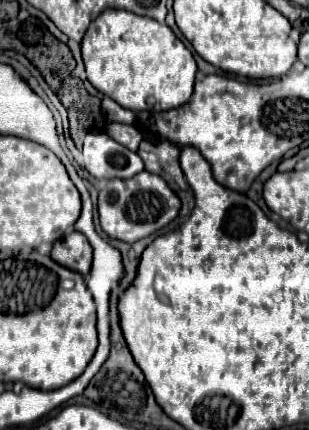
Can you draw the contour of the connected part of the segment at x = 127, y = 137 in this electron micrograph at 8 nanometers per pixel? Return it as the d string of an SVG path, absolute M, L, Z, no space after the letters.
M110 123L106 131L110 133L110 137L114 137L114 141L120 141L124 147L128 147L132 151L138 151L138 145L142 141L142 133L138 127L122 125L122 123Z

